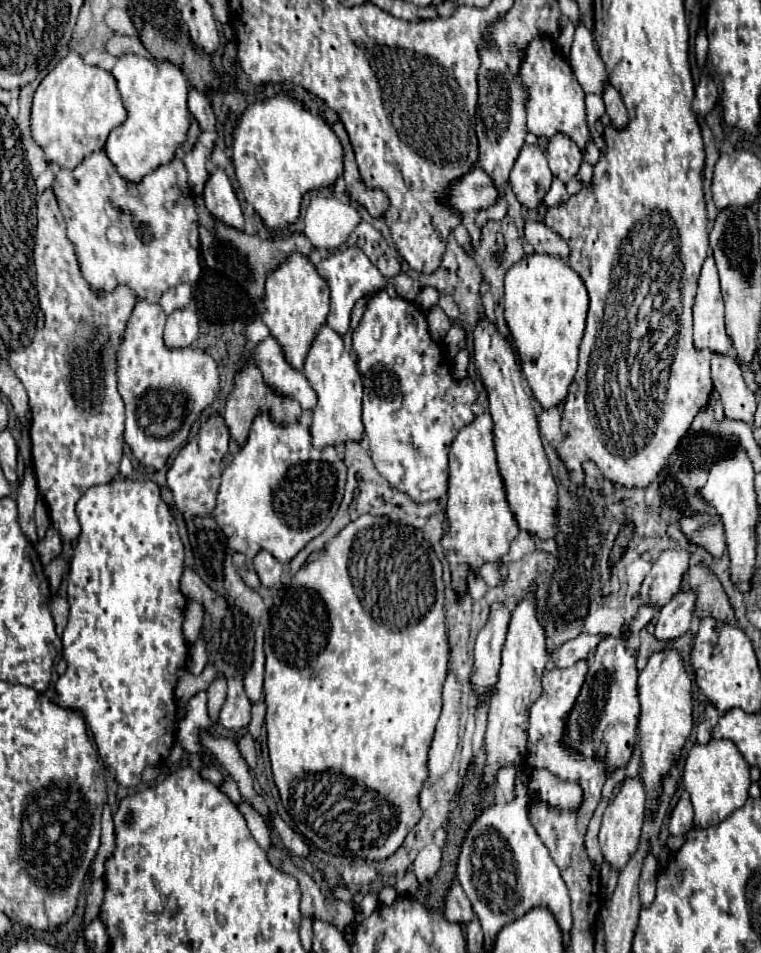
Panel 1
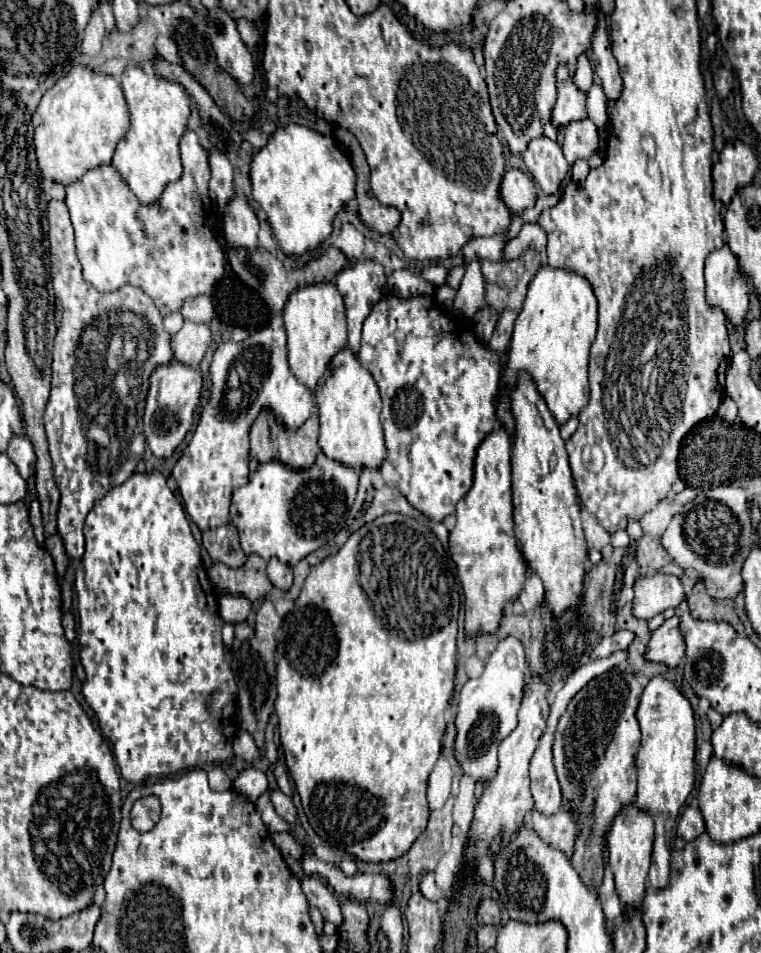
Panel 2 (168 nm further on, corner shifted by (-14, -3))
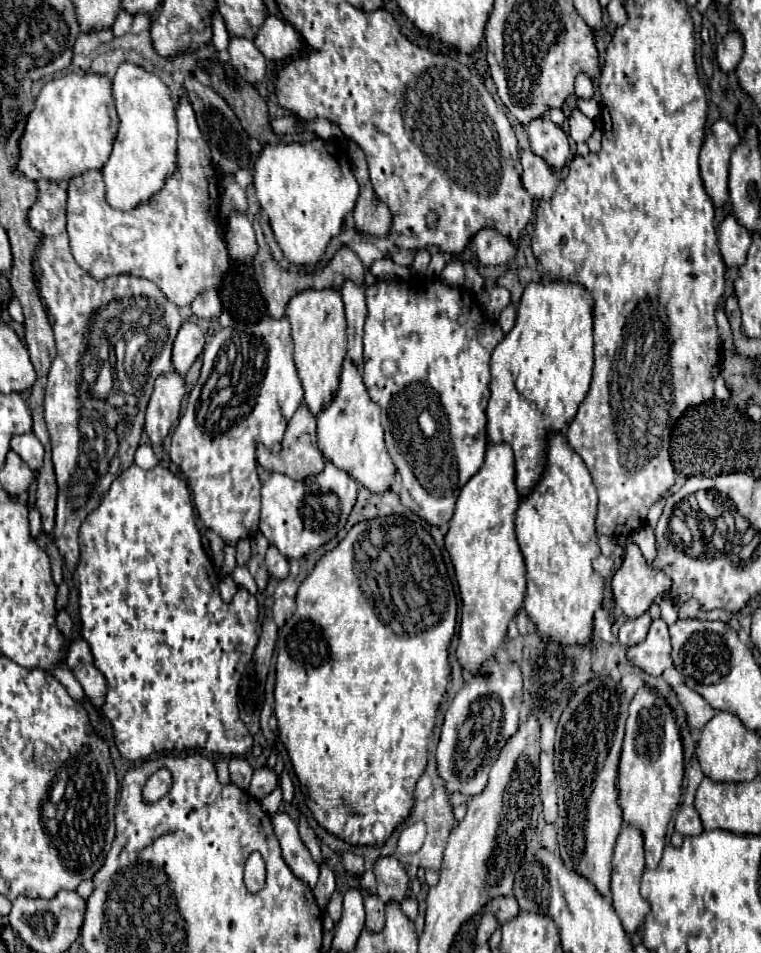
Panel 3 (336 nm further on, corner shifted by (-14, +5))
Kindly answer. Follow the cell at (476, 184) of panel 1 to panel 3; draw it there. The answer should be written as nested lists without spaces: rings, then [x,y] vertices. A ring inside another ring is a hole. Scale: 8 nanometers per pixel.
[[[530,149],[522,151],[522,181],[534,199],[550,199],[558,185],[558,171],[554,171],[542,157]]]

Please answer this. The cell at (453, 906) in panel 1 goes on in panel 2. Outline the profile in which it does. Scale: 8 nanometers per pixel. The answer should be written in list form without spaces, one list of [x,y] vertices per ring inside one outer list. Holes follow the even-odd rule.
[[[484,897],[478,905],[478,913],[476,913],[476,921],[478,925],[488,925],[492,923],[492,915],[494,915],[494,925],[500,923],[500,909],[498,909],[498,903],[490,897]]]

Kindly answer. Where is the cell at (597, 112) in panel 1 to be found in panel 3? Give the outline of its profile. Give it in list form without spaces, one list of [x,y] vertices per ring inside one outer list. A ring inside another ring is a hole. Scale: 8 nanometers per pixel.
[[[574,109],[568,121],[570,121],[570,137],[572,137],[576,143],[590,139],[590,135],[592,135],[592,131],[594,131],[594,123],[592,123],[586,115],[582,115],[578,109]]]

